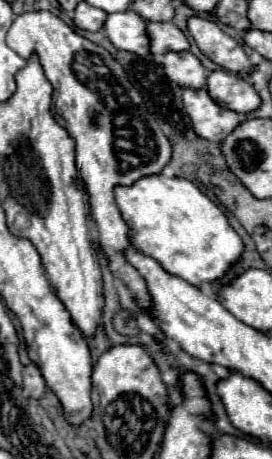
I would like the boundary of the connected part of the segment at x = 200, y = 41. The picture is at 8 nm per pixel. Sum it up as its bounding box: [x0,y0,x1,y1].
[187,16,255,74]

